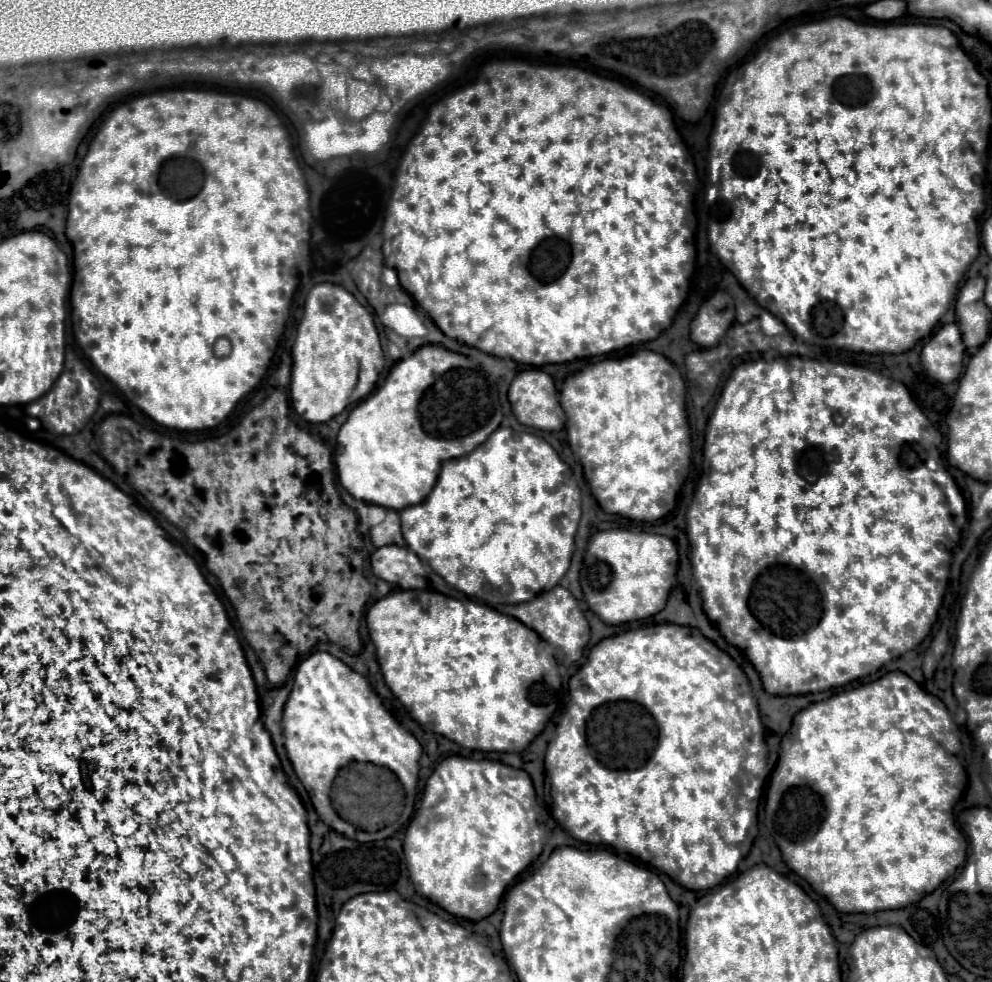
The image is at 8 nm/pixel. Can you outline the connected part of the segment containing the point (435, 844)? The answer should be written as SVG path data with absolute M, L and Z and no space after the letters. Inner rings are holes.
M443 759L427 779L419 811L403 841L415 891L451 915L473 921L489 917L504 900L512 881L543 850L546 832L538 811L535 789L524 771L487 759ZM499 791L507 791L511 797Z

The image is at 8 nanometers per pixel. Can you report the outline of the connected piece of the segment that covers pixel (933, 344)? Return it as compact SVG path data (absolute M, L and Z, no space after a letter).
M955 323L943 325L921 351L921 365L939 383L953 383L963 371L965 345Z

